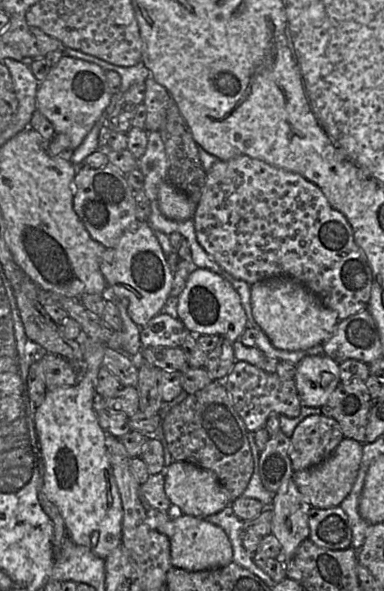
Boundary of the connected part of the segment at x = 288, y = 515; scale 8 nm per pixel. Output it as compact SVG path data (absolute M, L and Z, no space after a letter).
M291 479L275 493L272 505L265 508L273 512L271 534L281 544L277 559L284 565L294 556L298 546L309 538L308 513L311 505Z

